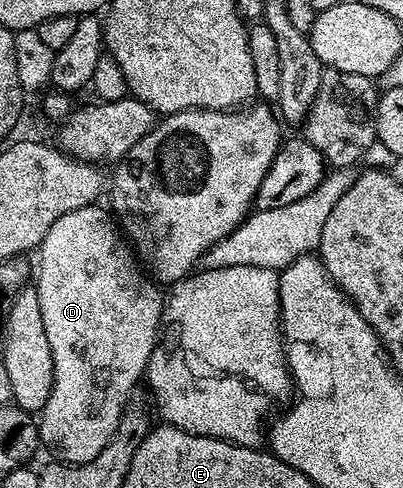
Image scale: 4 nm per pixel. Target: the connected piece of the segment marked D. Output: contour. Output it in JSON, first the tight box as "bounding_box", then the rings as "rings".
{"bounding_box":[34,205,165,465],"rings":[[[92,205],[73,209],[73,213],[65,213],[65,217],[57,217],[57,221],[53,221],[53,225],[49,225],[49,233],[45,233],[42,243],[37,248],[37,256],[39,255],[37,279],[39,275],[39,280],[34,286],[41,301],[41,321],[45,321],[45,337],[49,337],[49,349],[53,353],[53,389],[49,393],[49,401],[37,419],[39,441],[44,448],[48,447],[59,458],[56,460],[67,465],[93,461],[97,457],[97,453],[101,453],[101,449],[105,449],[105,445],[109,445],[109,441],[121,421],[121,413],[127,399],[131,396],[131,392],[140,386],[139,383],[144,378],[147,362],[161,334],[165,306],[164,292],[159,292],[160,288],[145,274],[134,250],[125,242],[116,220],[109,214],[108,208],[99,206]]]}

